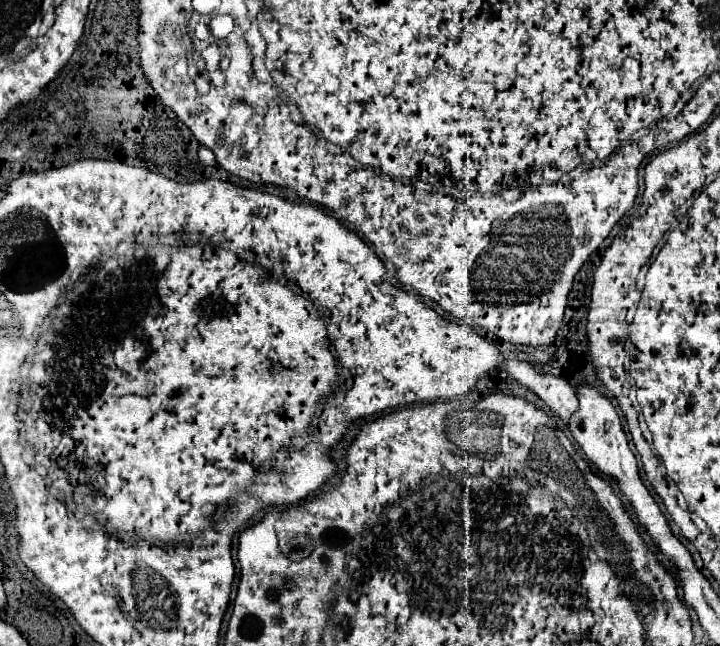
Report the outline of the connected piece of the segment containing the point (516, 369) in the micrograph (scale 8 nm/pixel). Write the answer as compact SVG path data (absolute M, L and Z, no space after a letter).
M511 359L511 377L515 377L523 387L533 391L563 423L569 423L571 415L579 409L573 387L561 377L539 375L533 365L517 359Z

